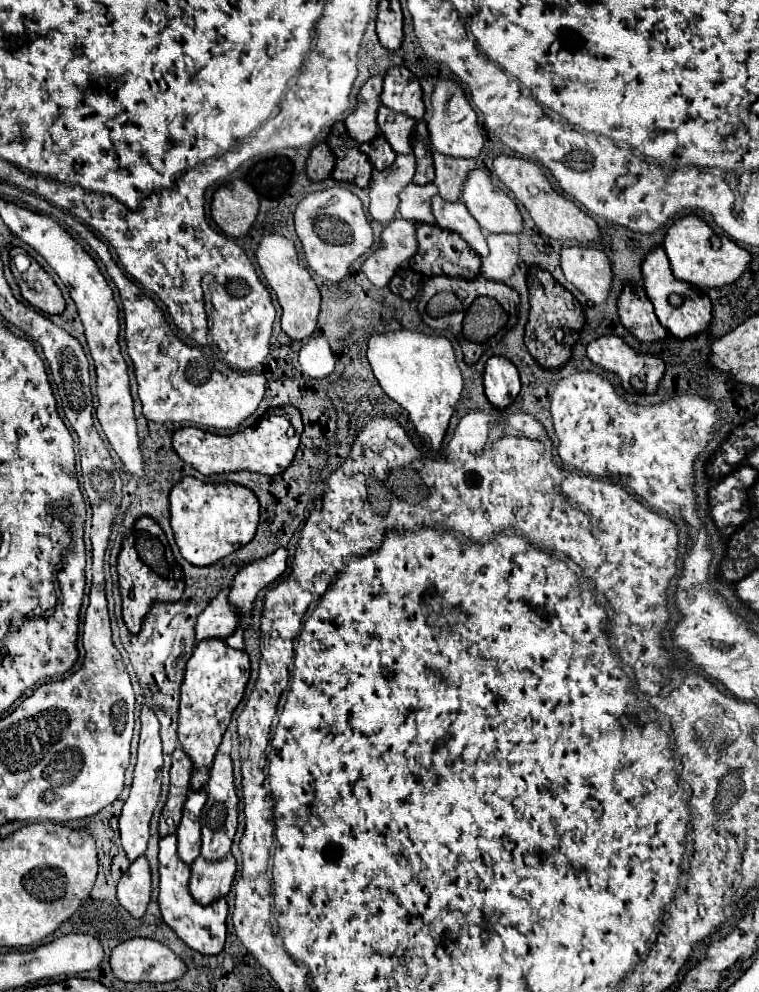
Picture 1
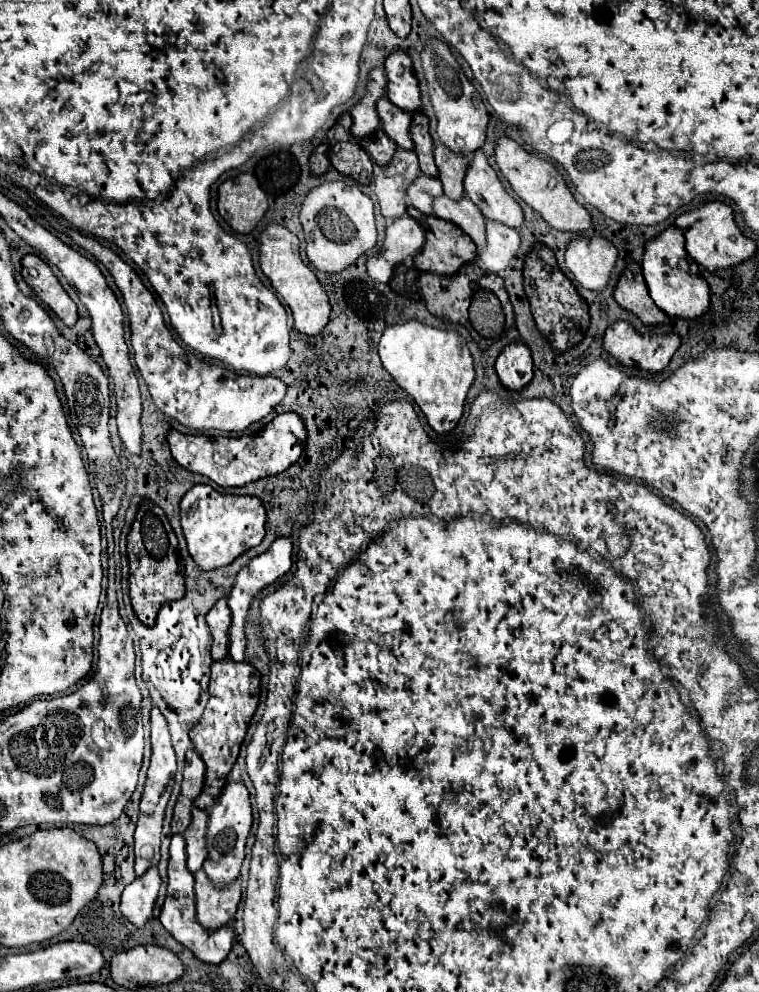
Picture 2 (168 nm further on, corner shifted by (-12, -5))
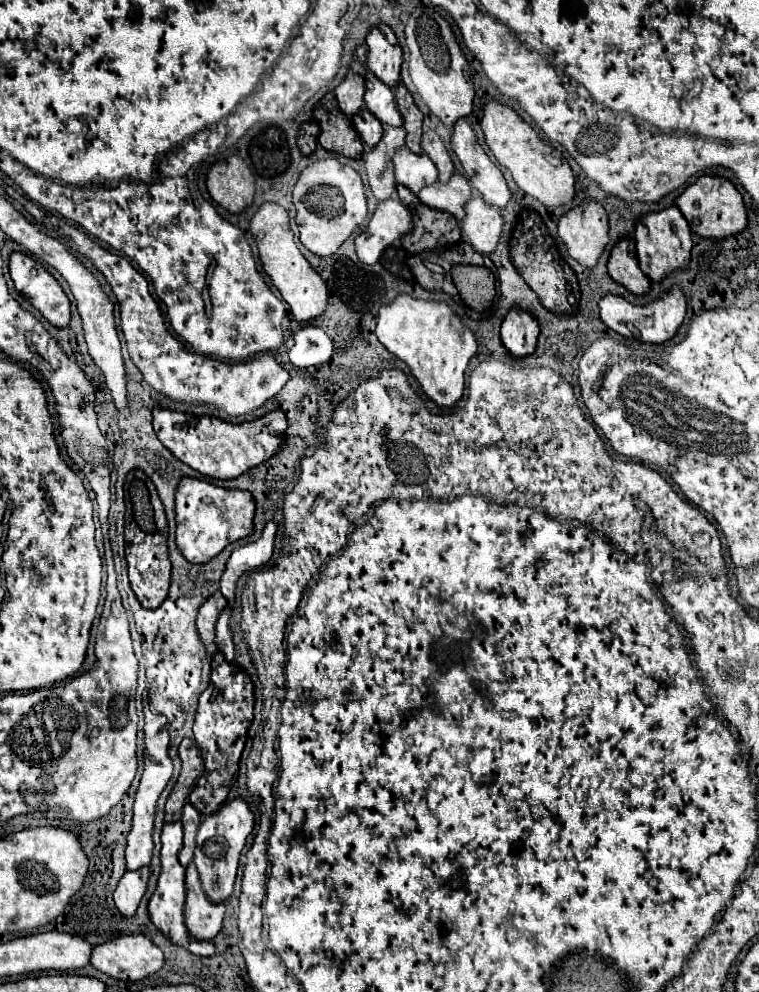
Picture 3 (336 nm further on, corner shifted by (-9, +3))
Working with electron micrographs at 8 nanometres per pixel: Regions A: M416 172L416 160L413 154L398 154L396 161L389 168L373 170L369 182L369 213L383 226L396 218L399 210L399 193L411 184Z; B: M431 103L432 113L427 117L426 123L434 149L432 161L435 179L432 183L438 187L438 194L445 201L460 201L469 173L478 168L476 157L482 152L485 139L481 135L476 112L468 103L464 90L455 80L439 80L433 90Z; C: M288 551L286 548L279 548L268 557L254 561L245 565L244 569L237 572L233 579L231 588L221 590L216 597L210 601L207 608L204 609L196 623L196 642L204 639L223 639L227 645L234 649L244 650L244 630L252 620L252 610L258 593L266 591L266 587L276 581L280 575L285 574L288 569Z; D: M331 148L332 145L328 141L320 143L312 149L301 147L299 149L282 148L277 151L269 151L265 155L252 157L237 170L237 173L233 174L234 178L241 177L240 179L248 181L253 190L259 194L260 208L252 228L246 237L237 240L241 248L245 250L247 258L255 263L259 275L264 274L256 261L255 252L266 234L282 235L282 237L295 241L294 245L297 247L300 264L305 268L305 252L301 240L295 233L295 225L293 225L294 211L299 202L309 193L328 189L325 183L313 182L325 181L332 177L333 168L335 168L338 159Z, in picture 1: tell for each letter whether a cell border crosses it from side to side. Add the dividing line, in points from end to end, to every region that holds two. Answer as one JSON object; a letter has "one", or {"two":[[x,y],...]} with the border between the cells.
{"A":"one","B":{"two":[[434,152],[438,151],[447,156],[473,158],[475,160]]},"C":{"two":[[230,588],[228,601],[236,609],[240,619],[233,632],[224,640]]},"D":{"two":[[312,149],[306,158],[305,171],[307,176],[313,181]]}}

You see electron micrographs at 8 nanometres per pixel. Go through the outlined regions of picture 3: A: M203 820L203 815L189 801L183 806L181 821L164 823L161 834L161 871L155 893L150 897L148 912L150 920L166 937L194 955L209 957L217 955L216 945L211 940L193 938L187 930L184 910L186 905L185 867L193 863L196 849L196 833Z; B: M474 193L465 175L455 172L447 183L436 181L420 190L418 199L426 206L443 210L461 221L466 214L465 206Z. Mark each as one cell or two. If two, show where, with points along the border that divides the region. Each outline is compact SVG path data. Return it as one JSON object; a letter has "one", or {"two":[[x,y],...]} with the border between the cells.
{"A":{"two":[[181,821],[182,846],[177,853],[177,857],[185,866]]},"B":"one"}

